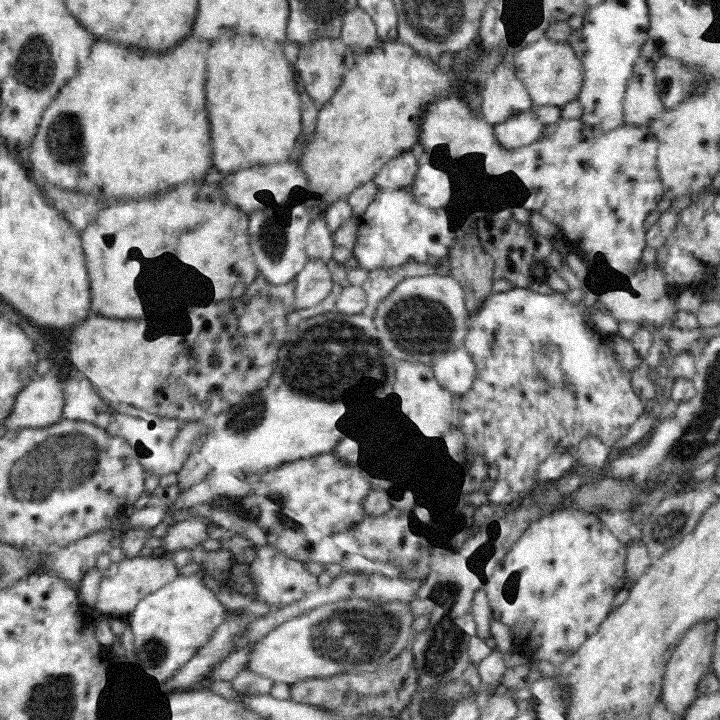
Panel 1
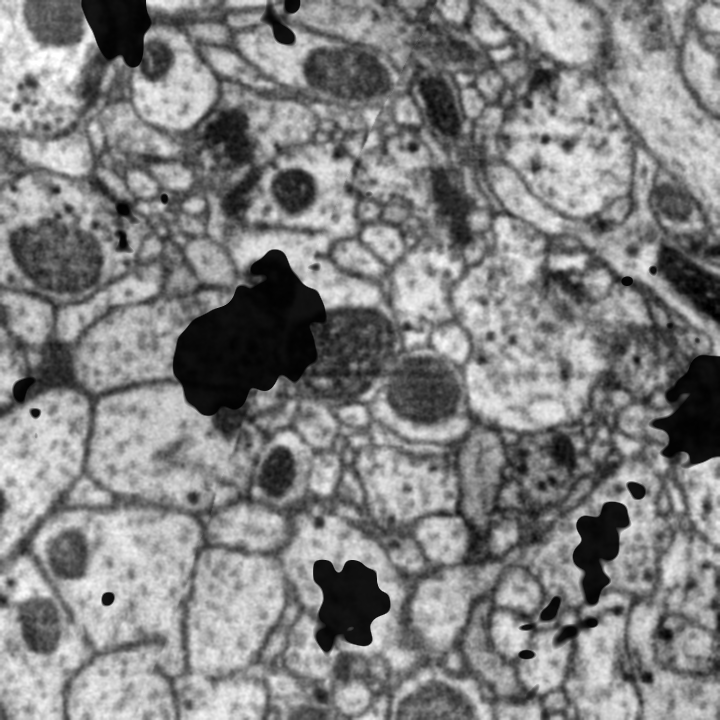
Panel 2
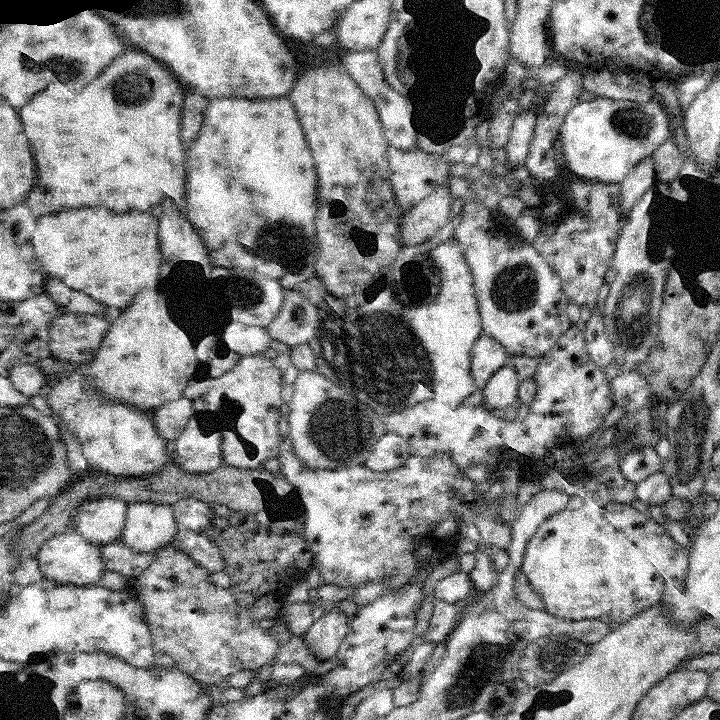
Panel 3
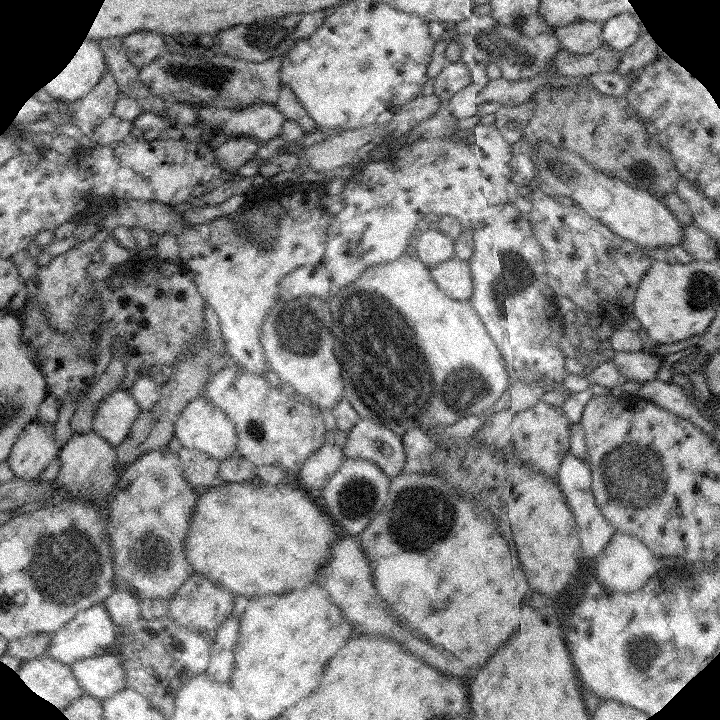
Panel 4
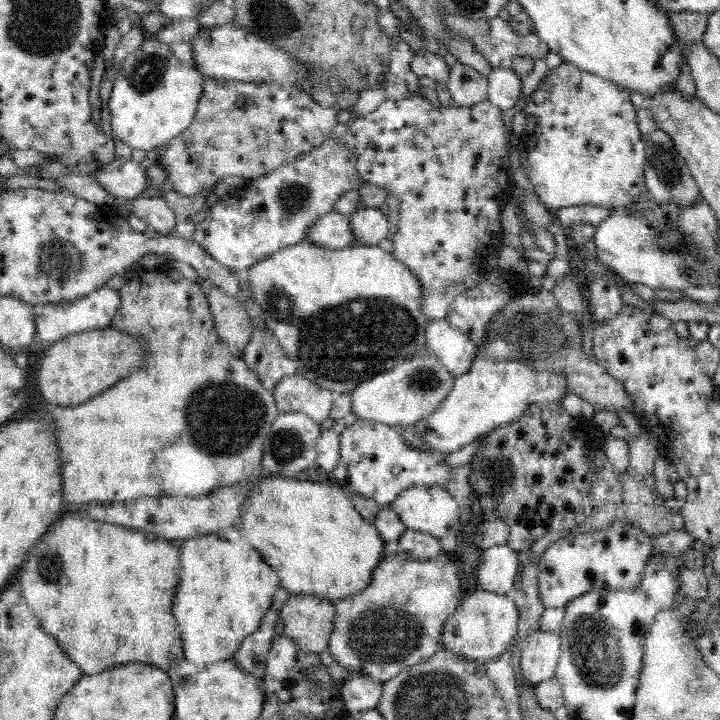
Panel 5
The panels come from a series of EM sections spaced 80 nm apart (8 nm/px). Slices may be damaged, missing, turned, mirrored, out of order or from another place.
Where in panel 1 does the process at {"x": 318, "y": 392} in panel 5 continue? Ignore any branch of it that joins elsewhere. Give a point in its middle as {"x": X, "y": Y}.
{"x": 312, "y": 283}

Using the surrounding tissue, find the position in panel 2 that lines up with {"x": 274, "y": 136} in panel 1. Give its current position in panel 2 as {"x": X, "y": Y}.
{"x": 263, "y": 581}

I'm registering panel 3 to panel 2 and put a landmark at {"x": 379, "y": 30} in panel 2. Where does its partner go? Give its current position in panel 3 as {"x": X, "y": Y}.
{"x": 676, "y": 348}

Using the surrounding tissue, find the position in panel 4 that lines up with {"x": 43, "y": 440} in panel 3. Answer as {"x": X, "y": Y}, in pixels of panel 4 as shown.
{"x": 90, "y": 550}

